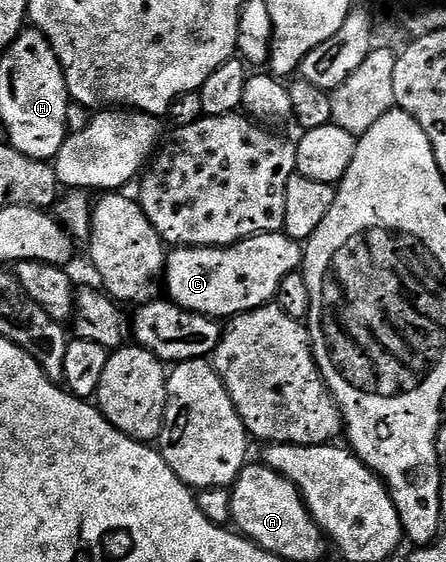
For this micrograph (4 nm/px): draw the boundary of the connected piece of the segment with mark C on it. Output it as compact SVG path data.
M281 232L279 233L261 233L257 237L248 237L242 241L236 241L234 245L226 245L224 247L177 247L172 250L166 256L165 259L165 271L163 274L163 289L167 292L168 300L177 305L181 309L186 309L192 313L202 313L205 317L211 317L214 319L232 319L237 316L238 313L246 313L252 309L258 309L264 305L270 304L276 298L279 291L279 283L283 283L285 278L285 269L289 269L289 265L293 265L293 261L303 261L303 253L293 253L293 257L285 257L285 245L290 245L291 238L287 238L285 241L281 241Z

